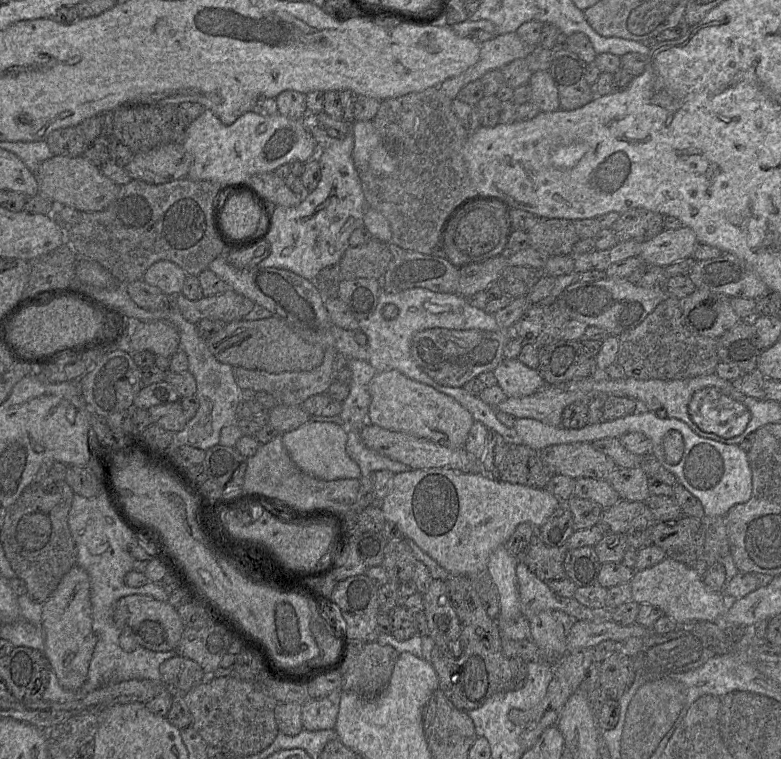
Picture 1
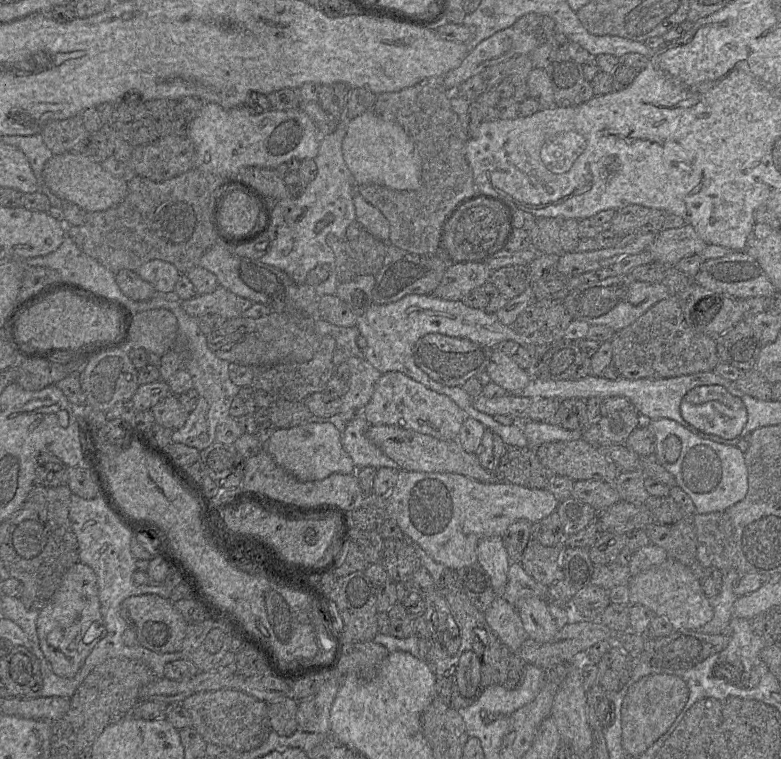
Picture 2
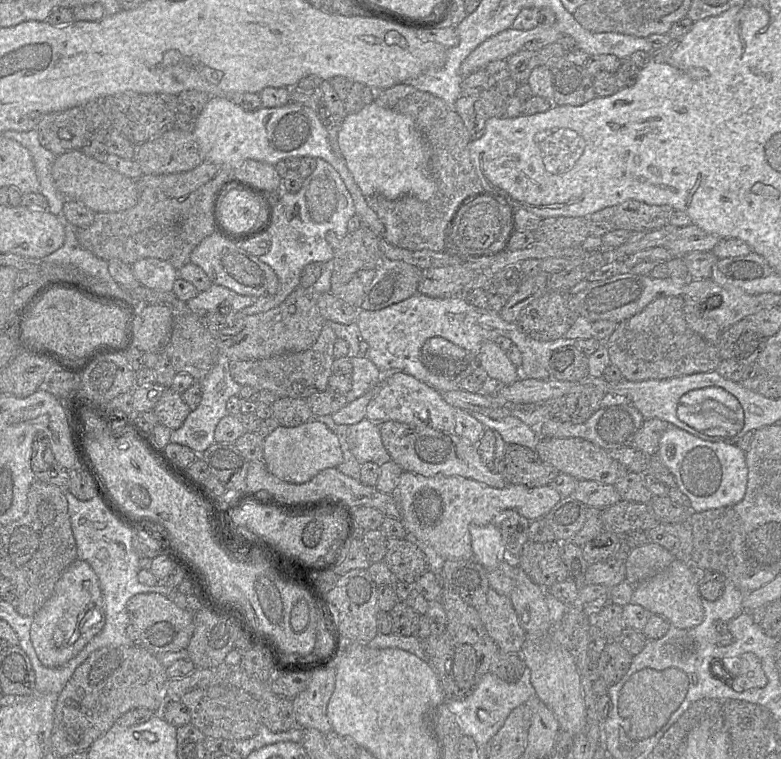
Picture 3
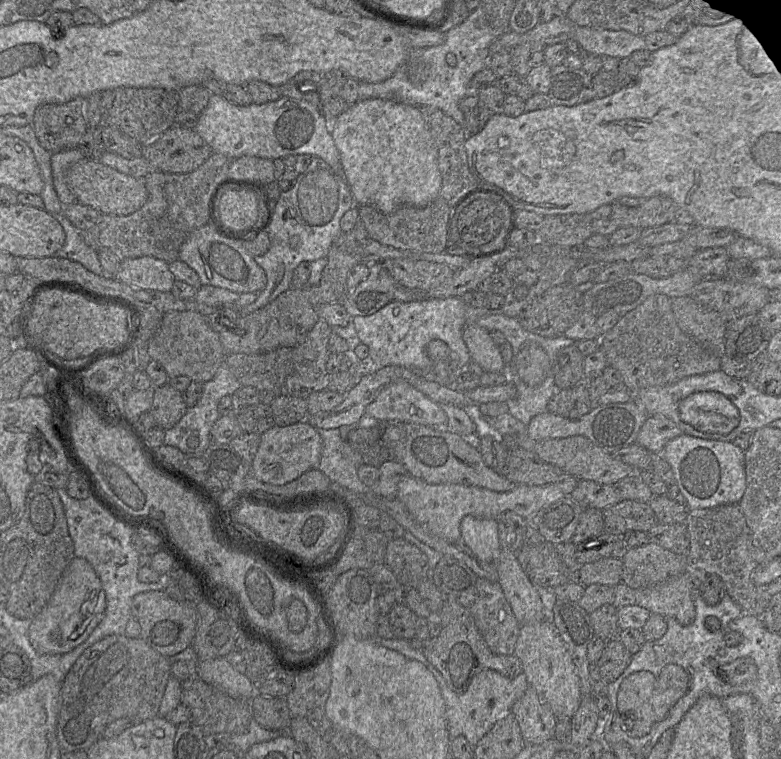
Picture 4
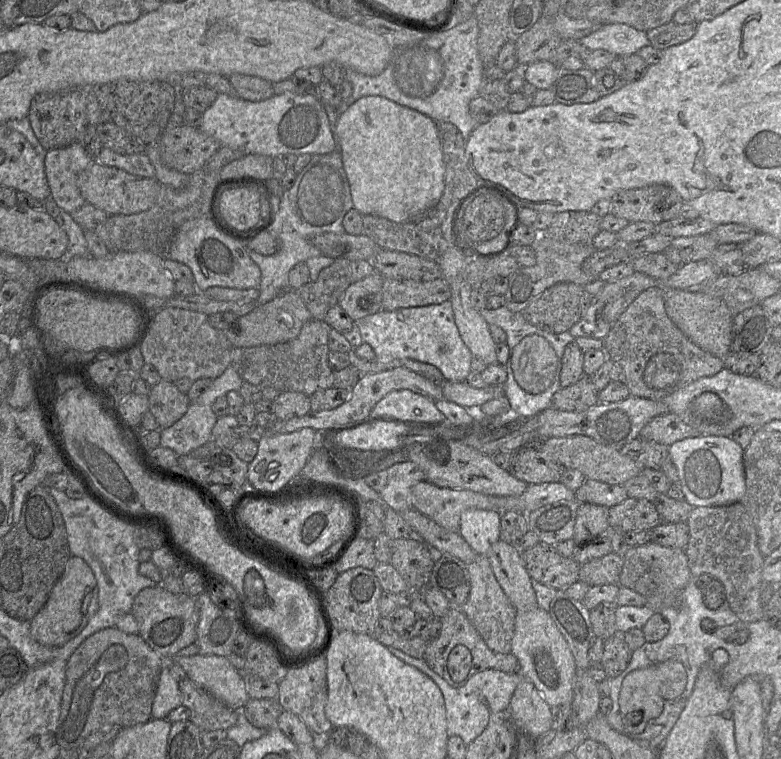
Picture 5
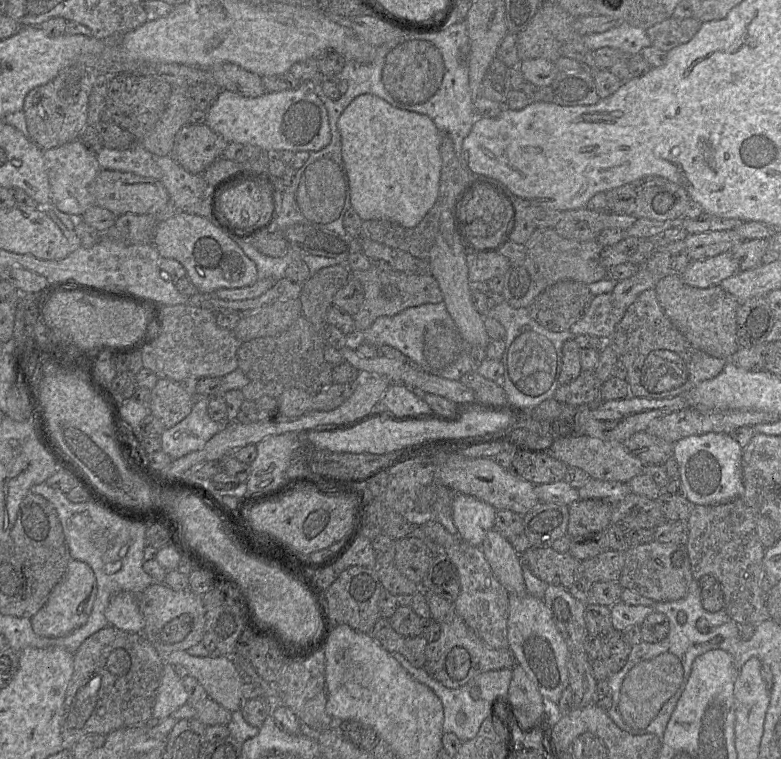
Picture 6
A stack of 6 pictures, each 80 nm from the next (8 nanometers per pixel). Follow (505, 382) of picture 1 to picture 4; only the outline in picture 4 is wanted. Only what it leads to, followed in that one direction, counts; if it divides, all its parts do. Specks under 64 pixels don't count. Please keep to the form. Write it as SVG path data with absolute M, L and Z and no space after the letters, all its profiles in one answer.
M470 323L464 326L462 338L468 348L472 362L480 365L485 372L506 372L499 346L493 341L488 330Z

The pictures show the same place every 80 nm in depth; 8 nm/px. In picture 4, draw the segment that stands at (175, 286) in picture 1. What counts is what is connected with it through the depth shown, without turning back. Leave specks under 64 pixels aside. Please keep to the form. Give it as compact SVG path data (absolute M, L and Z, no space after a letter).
M151 256L122 259L115 279L135 288L160 292L171 291L175 281L168 263Z

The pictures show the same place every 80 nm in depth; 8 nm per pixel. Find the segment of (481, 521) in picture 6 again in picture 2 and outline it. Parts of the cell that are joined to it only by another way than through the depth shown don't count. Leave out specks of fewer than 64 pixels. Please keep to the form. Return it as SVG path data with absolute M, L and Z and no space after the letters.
M502 536L482 538L477 545L477 561L489 575L496 596L503 596L511 564Z

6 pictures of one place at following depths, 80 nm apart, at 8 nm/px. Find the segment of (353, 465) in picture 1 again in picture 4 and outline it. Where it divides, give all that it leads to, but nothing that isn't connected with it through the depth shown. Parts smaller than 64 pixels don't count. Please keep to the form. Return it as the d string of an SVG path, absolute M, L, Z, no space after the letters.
M308 420L288 426L275 425L260 436L260 445L251 463L251 474L261 482L284 485L305 472L318 468L321 454L321 434Z

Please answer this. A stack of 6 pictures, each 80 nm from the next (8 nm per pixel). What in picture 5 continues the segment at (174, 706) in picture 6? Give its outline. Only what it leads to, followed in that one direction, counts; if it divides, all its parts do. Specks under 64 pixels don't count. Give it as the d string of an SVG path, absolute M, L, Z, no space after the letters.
M167 661L163 667L157 684L152 705L152 719L166 719L168 713L182 704L182 694L178 681L171 674Z

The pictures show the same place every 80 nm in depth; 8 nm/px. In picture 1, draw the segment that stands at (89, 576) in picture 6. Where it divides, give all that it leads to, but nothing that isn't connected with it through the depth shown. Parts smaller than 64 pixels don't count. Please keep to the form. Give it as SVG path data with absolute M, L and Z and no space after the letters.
M74 565L43 604L41 625L44 655L59 684L65 690L77 691L85 683L97 637L93 630L88 573Z

